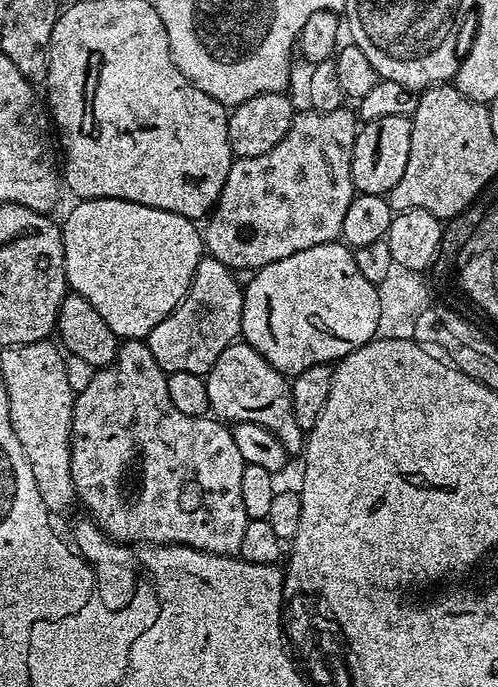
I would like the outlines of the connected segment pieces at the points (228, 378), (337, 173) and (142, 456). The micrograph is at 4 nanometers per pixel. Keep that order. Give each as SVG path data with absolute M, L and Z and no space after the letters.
M243 342L222 350L222 354L218 354L218 362L214 362L207 374L206 394L210 394L210 409L213 413L240 412L240 420L249 420L273 432L289 457L296 458L303 453L306 433L298 426L298 418L294 418L289 377L274 370L274 366L270 366L270 362L266 362L266 358L258 354L258 350Z
M345 106L329 112L318 112L315 110L307 110L308 112L297 111L293 115L290 130L286 130L286 138L282 138L282 142L278 142L278 146L274 146L274 150L266 150L266 154L258 154L254 158L233 159L230 166L230 174L226 174L226 182L222 186L222 194L207 217L206 225L208 224L208 229L205 227L202 232L207 255L218 258L218 262L222 262L227 268L233 270L237 268L259 270L270 266L274 262L282 262L282 258L290 258L290 254L298 254L298 250L310 250L310 246L330 244L339 237L342 230L342 218L346 218L346 209L350 207L350 202L354 195L352 186L352 151L354 150L354 142L358 131L358 116L353 109L351 112L350 108Z
M126 340L116 352L114 362L104 368L95 369L91 373L88 385L75 393L72 401L72 453L70 454L70 474L74 478L77 501L88 507L87 515L104 532L109 540L125 546L143 546L145 544L181 544L194 550L213 552L219 556L235 556L242 546L242 534L248 525L246 506L242 503L242 470L244 459L232 437L229 425L219 424L208 416L191 416L181 414L170 402L168 377L154 362L154 354L150 354L144 340Z

